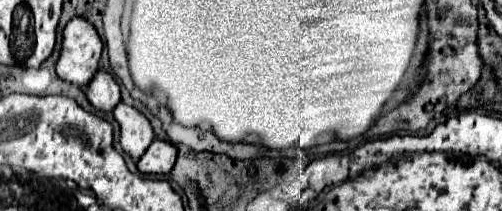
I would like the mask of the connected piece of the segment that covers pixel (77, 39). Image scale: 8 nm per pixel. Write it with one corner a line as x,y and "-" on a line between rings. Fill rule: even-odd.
71,19
63,29
63,49
57,61
57,75
73,85
87,87
99,69
103,43
83,19

